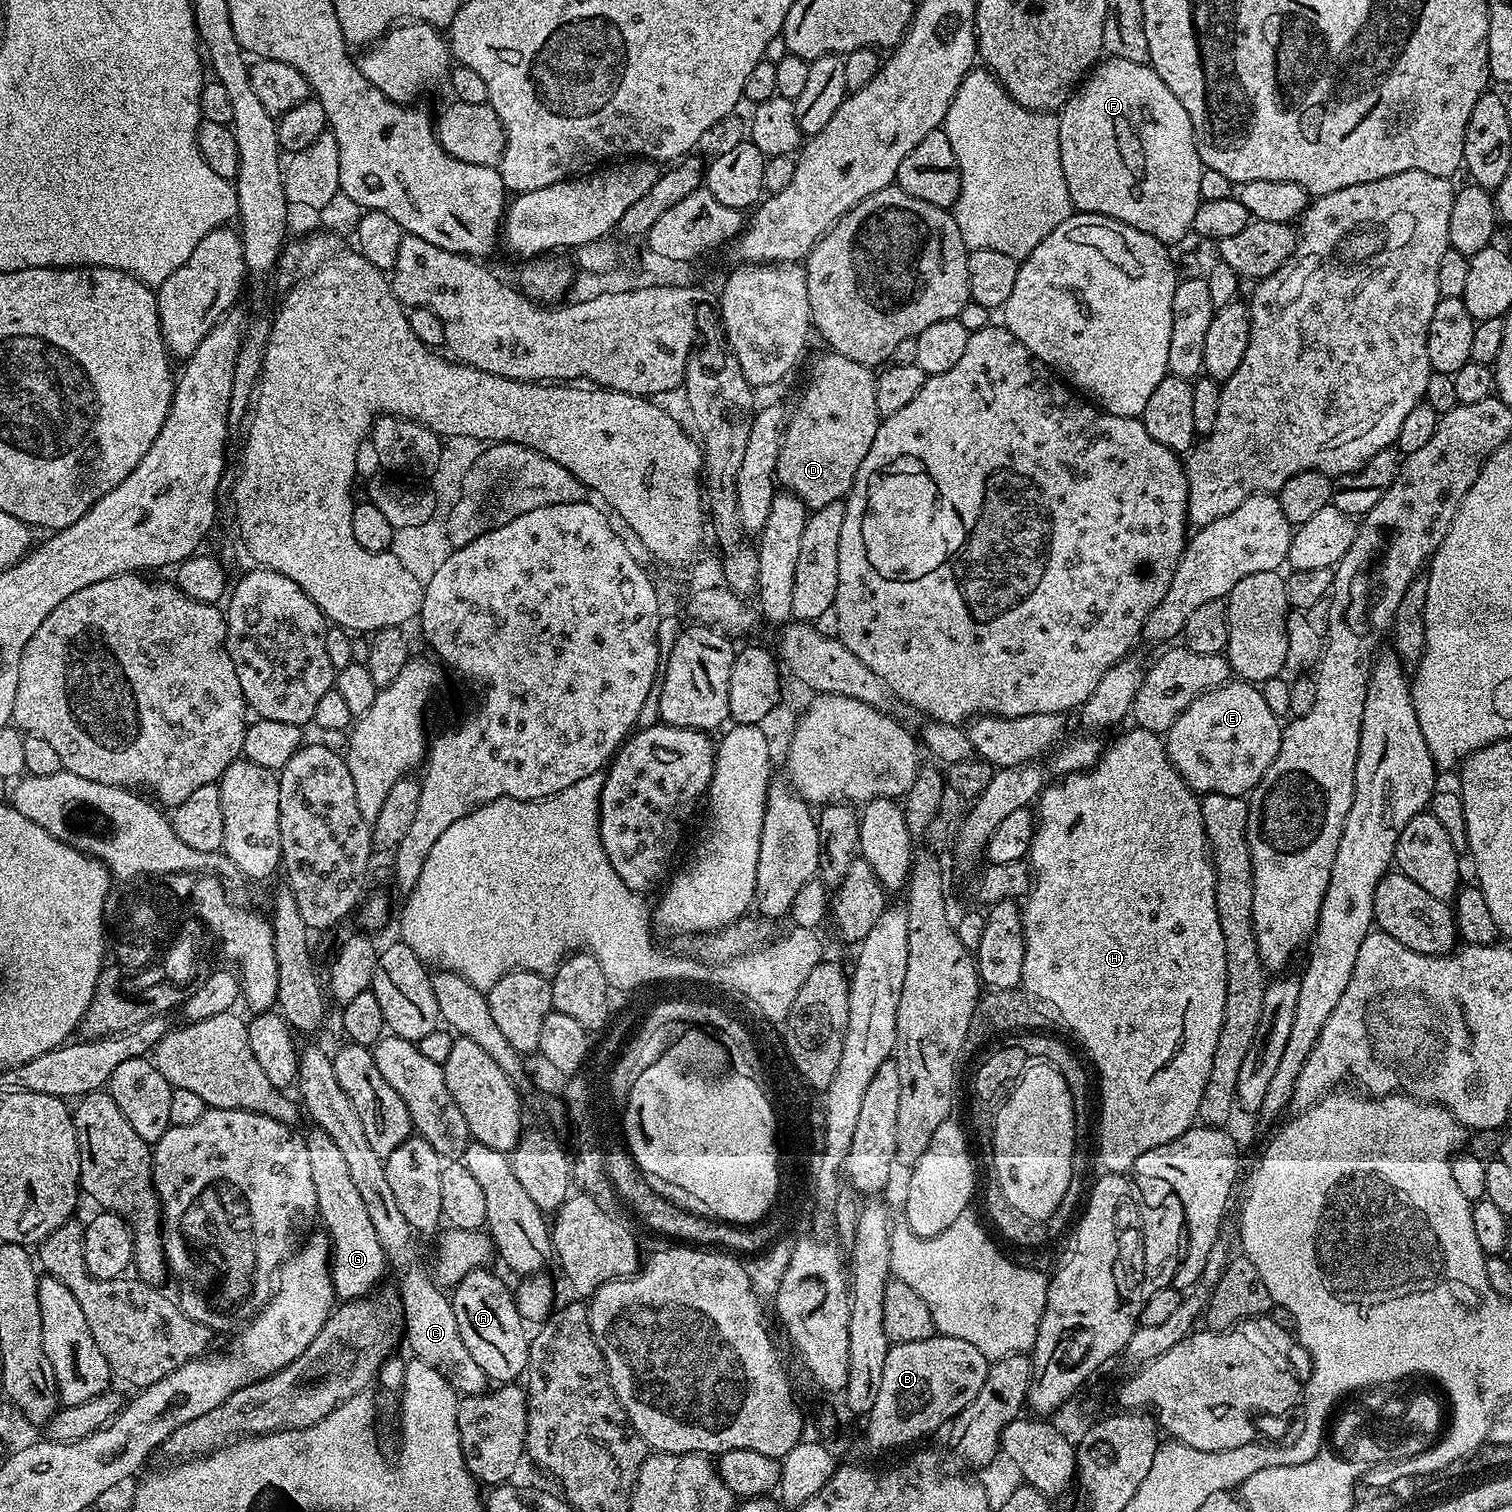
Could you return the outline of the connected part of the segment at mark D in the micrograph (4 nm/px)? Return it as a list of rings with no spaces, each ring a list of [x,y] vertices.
[[[828,350],[825,353],[825,356],[813,362],[808,372],[808,381],[804,384],[804,393],[796,409],[787,417],[776,458],[777,481],[812,510],[847,497],[858,466],[862,466],[862,458],[866,458],[866,450],[874,440],[878,423],[876,376],[873,369],[867,364],[850,362],[850,358],[839,356],[837,352]]]

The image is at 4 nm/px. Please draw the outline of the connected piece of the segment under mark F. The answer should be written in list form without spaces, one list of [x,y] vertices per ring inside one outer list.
[[[1117,56],[1101,59],[1059,109],[1058,119],[1060,161],[1073,209],[1120,220],[1169,246],[1192,232],[1205,167],[1196,149],[1194,126],[1186,106],[1174,98],[1174,90],[1152,67]]]

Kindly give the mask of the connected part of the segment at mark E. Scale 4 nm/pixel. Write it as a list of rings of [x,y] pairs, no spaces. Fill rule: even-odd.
[[[1229,682],[1203,692],[1178,714],[1163,737],[1164,752],[1173,770],[1193,792],[1221,792],[1244,798],[1274,762],[1281,731],[1281,721],[1266,706],[1263,691],[1257,685]]]

